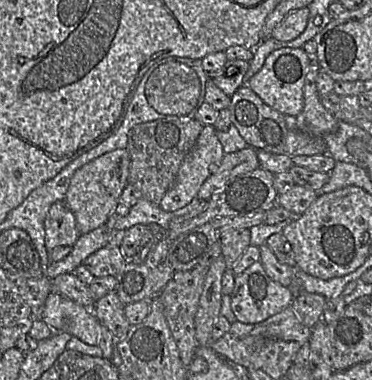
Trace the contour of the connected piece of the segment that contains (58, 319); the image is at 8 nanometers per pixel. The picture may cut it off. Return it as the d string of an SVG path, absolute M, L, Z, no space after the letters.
M51 292L46 299L41 320L54 332L67 332L86 344L98 345L100 322L92 309Z

